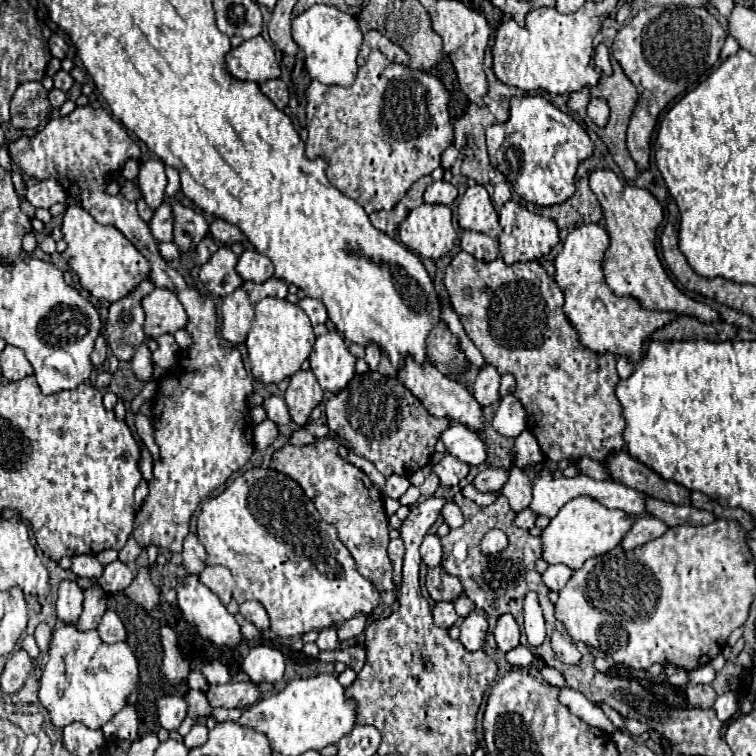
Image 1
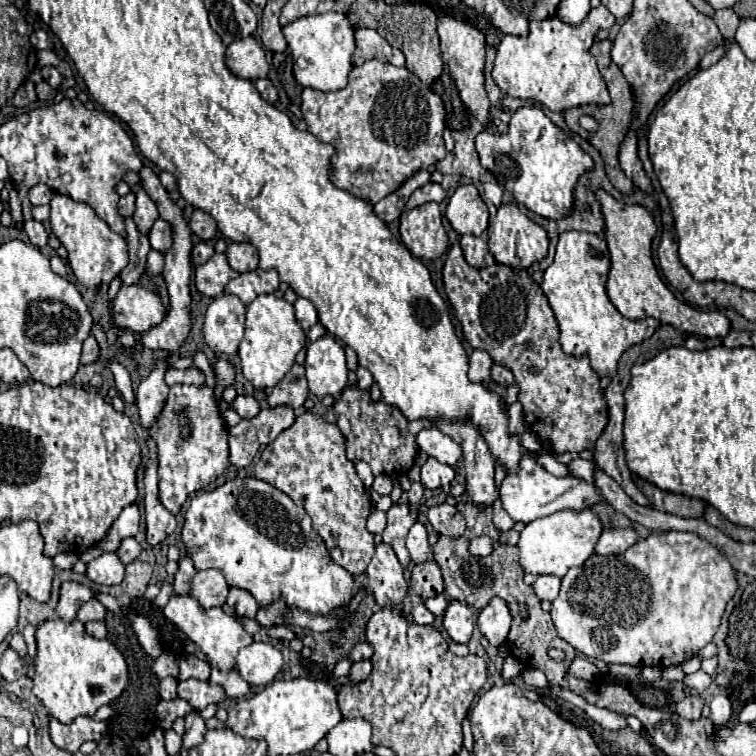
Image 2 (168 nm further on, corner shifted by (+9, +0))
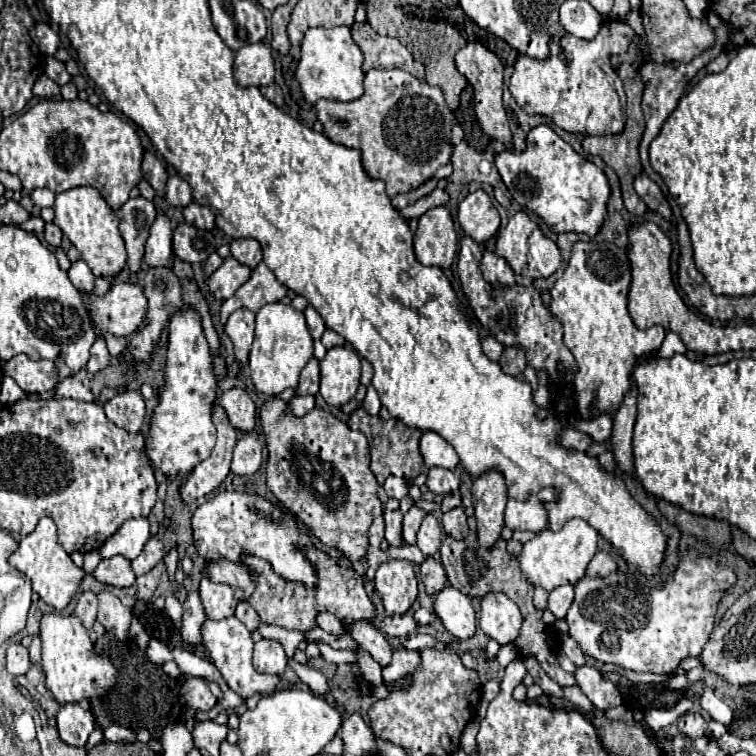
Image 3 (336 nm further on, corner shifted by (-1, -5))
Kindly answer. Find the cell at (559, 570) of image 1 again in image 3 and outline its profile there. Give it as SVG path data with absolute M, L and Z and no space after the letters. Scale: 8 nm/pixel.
M561 585L559 589L553 589L549 593L549 611L555 615L555 619L563 619L573 603L573 585Z

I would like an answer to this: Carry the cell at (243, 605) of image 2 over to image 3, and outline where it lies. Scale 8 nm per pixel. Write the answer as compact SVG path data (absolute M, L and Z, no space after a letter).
M217 559L217 561L207 561L207 573L211 573L215 583L227 583L233 587L235 597L239 601L251 597L251 577L243 565L229 561L229 559Z

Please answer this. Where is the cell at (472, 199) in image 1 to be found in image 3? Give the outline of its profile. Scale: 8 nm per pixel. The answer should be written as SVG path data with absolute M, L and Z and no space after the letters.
M483 189L469 193L461 201L457 219L459 219L459 225L463 227L463 231L469 237L473 237L477 243L489 241L497 233L499 221L501 221L499 211L495 209L491 197Z

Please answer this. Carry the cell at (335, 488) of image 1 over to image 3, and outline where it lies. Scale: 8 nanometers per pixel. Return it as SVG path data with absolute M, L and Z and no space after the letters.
M271 397L259 411L269 459L267 459L267 487L271 493L297 515L319 539L331 549L339 549L347 559L359 561L367 553L367 531L375 515L383 513L383 503L377 497L379 483L369 469L369 443L363 433L349 429L343 421L323 409L311 409L303 417L287 411L287 401Z

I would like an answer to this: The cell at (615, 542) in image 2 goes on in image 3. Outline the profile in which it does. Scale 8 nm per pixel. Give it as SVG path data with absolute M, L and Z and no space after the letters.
M599 551L599 553L591 559L585 575L587 575L587 577L605 577L605 575L609 575L613 569L617 569L617 563L615 563L613 555L607 553L607 551Z

